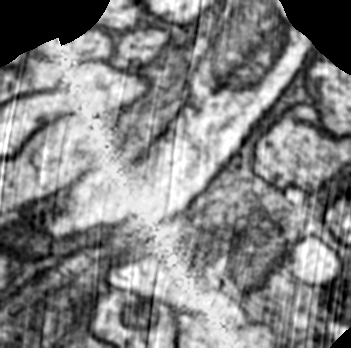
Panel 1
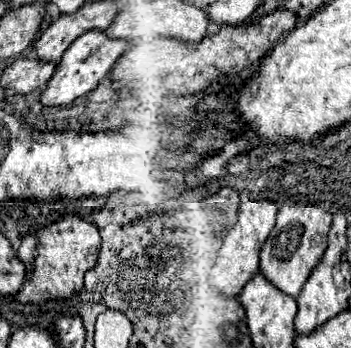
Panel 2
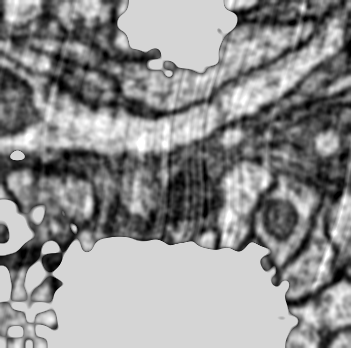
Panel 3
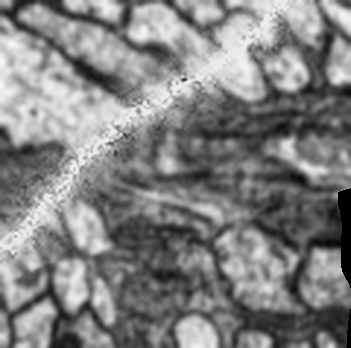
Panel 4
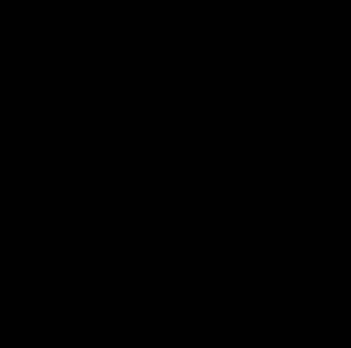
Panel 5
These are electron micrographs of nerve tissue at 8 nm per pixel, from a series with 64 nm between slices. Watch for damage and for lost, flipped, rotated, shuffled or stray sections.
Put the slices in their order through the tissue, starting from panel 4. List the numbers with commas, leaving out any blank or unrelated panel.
4, 2, 1, 3

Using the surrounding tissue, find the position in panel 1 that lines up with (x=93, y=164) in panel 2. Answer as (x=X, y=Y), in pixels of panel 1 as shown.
(x=182, y=164)

